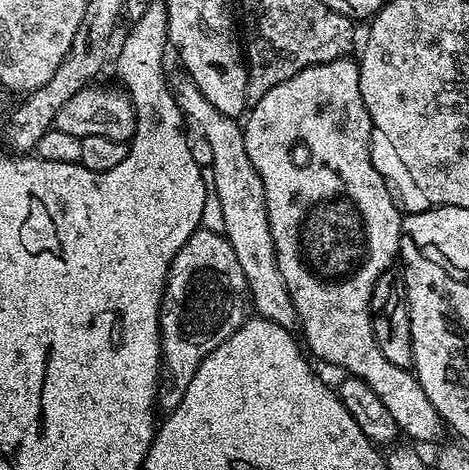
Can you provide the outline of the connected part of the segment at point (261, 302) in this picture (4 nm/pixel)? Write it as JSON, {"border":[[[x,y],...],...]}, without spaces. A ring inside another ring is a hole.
{"border":[[[181,79],[181,83],[175,84],[174,87],[176,103],[187,122],[191,126],[193,123],[200,130],[199,134],[210,143],[213,150],[210,183],[218,201],[222,201],[223,234],[227,235],[234,253],[238,256],[242,273],[246,273],[251,306],[259,318],[269,319],[289,329],[295,328],[298,316],[290,301],[286,283],[282,281],[282,273],[278,273],[270,221],[264,208],[262,177],[258,177],[250,161],[250,153],[246,153],[244,128],[233,116],[218,113],[218,109],[214,109],[214,105],[210,105],[210,101],[202,97],[198,85],[194,85],[192,79]]]}

